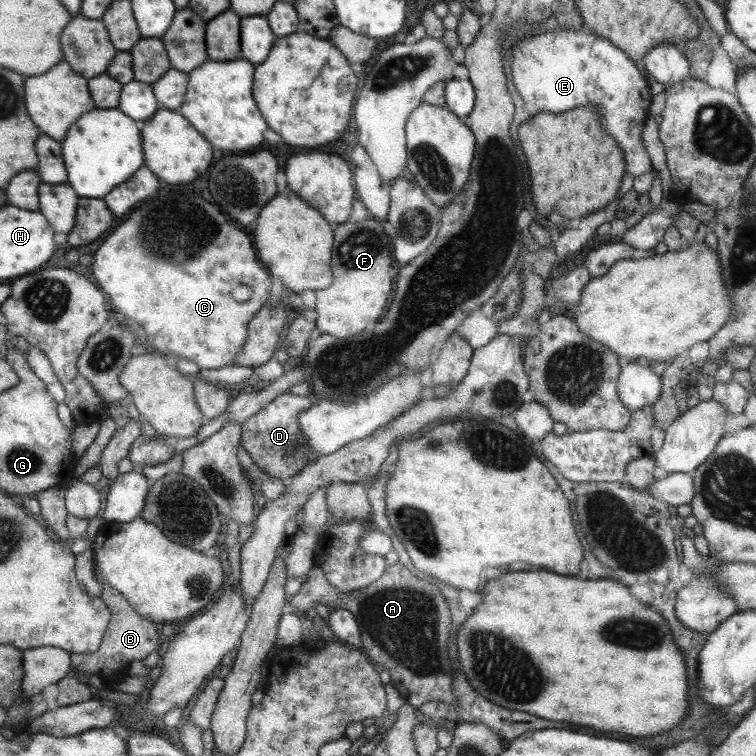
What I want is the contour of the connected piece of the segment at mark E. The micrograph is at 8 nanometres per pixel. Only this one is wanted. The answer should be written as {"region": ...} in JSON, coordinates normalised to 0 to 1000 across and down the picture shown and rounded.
{"region":[[[734,37],[684,54],[673,87],[687,127],[712,147],[739,151],[786,138],[795,153],[798,175],[806,176],[824,201],[829,228],[837,235],[856,228],[856,200],[848,176],[861,124],[853,103],[823,65],[802,49],[782,48],[766,38]]]}

